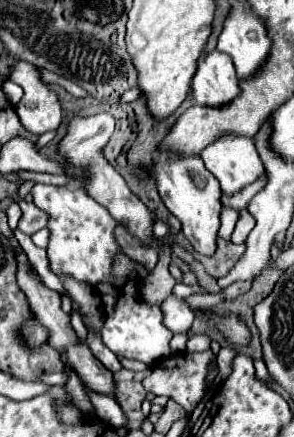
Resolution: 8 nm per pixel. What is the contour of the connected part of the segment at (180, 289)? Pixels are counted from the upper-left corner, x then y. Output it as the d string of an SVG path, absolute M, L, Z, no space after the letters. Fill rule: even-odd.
M178 282L174 286L172 293L178 297L186 298L187 296L190 296L193 294L206 293L206 290L200 285L187 286L182 282Z

